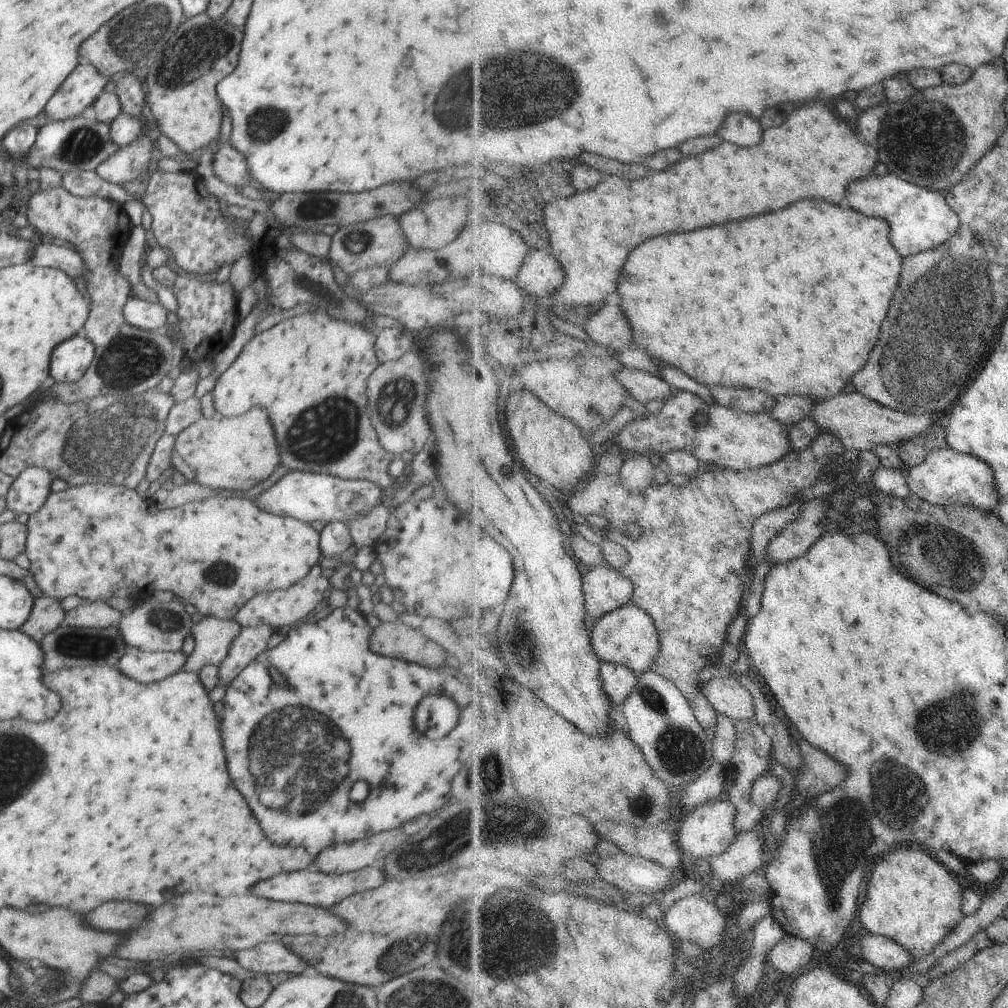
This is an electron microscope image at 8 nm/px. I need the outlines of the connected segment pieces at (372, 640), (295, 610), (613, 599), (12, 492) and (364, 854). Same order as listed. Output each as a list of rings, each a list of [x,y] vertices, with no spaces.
[[[403,622],[380,624],[369,634],[369,648],[376,654],[438,668],[446,660],[445,645],[434,644],[428,636]]]
[[[316,564],[305,578],[296,582],[293,586],[283,590],[265,591],[250,598],[241,610],[236,614],[235,620],[240,627],[255,628],[267,625],[272,630],[287,630],[302,623],[308,614],[323,600],[326,590],[331,586],[330,576],[322,574],[323,568]]]
[[[605,564],[586,570],[585,592],[590,617],[597,623],[602,621],[608,614],[630,605],[635,596],[635,585],[626,574],[623,574],[622,570]]]
[[[27,467],[22,474],[15,476],[4,498],[6,510],[20,514],[32,515],[37,512],[52,492],[50,483],[54,478],[39,467]]]
[[[421,814],[413,818],[406,826],[402,826],[398,830],[390,830],[390,832],[386,832],[384,835],[375,836],[374,838],[371,837],[369,840],[365,839],[352,843],[333,845],[314,856],[312,868],[316,868],[316,870],[328,875],[340,875],[352,873],[353,871],[358,871],[372,865],[378,865],[381,863],[384,855],[390,855],[396,848],[400,847],[402,842],[406,841],[406,838],[410,839],[410,836],[414,832],[422,830],[428,824],[429,820],[429,815]]]

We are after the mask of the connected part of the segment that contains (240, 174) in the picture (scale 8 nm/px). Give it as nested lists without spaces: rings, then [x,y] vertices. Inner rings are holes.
[[[230,143],[222,145],[215,150],[212,166],[214,175],[228,187],[246,187],[254,185],[249,176],[245,159]]]

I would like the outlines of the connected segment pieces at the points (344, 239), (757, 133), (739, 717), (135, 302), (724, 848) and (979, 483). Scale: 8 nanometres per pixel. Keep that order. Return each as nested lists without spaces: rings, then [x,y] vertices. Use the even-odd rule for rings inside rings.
[[[385,215],[366,223],[356,222],[348,227],[340,227],[332,236],[329,258],[346,274],[350,274],[364,267],[389,267],[409,248],[408,240],[401,232],[399,218],[395,215]]]
[[[732,114],[726,120],[726,126],[720,130],[724,140],[736,142],[740,146],[758,146],[764,140],[762,122],[750,114]]]
[[[736,677],[715,678],[702,684],[702,690],[720,713],[730,716],[735,722],[756,719],[757,699]]]
[[[130,297],[123,307],[122,317],[129,326],[136,329],[156,331],[165,326],[167,312],[160,303]]]
[[[725,796],[717,801],[711,801],[690,813],[676,826],[681,850],[688,856],[706,860],[726,853],[734,845],[737,836],[740,834],[735,826],[738,812],[737,807]]]
[[[949,447],[930,451],[924,462],[909,472],[907,482],[917,498],[934,505],[963,505],[994,512],[1002,500],[990,466],[972,454],[958,453]]]

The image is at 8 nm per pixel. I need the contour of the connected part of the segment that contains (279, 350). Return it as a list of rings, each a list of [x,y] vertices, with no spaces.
[[[322,309],[315,312],[304,312],[304,314],[294,316],[294,318],[286,318],[286,320],[278,322],[270,330],[266,330],[266,332],[251,338],[244,346],[242,352],[240,352],[238,358],[234,360],[232,366],[218,378],[216,386],[211,392],[214,397],[216,414],[219,416],[240,416],[248,413],[250,408],[254,408],[254,406],[262,406],[264,410],[268,410],[270,422],[274,426],[274,434],[276,434],[276,442],[278,442],[278,452],[280,452],[279,464],[281,466],[286,466],[290,471],[330,474],[341,480],[365,479],[374,482],[380,488],[388,488],[392,484],[393,478],[387,474],[387,468],[394,456],[384,451],[384,448],[382,448],[378,441],[374,426],[370,424],[366,386],[370,374],[373,374],[380,364],[374,353],[377,330],[373,326],[363,327],[356,322],[351,324],[346,321],[336,320]]]

